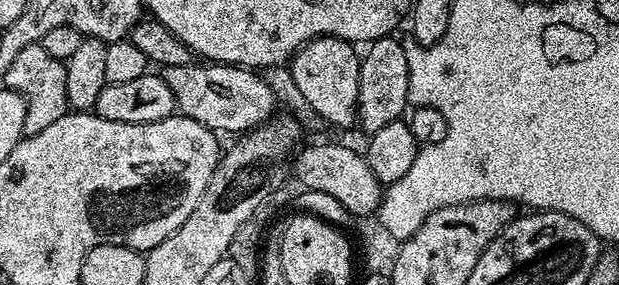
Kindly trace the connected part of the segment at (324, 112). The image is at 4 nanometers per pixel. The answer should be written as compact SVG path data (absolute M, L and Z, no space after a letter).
M323 35L320 39L311 39L305 47L299 47L290 60L290 68L299 92L306 97L312 109L324 119L325 124L336 127L348 127L357 122L358 73L361 56L356 55L357 48L345 39L335 39Z

